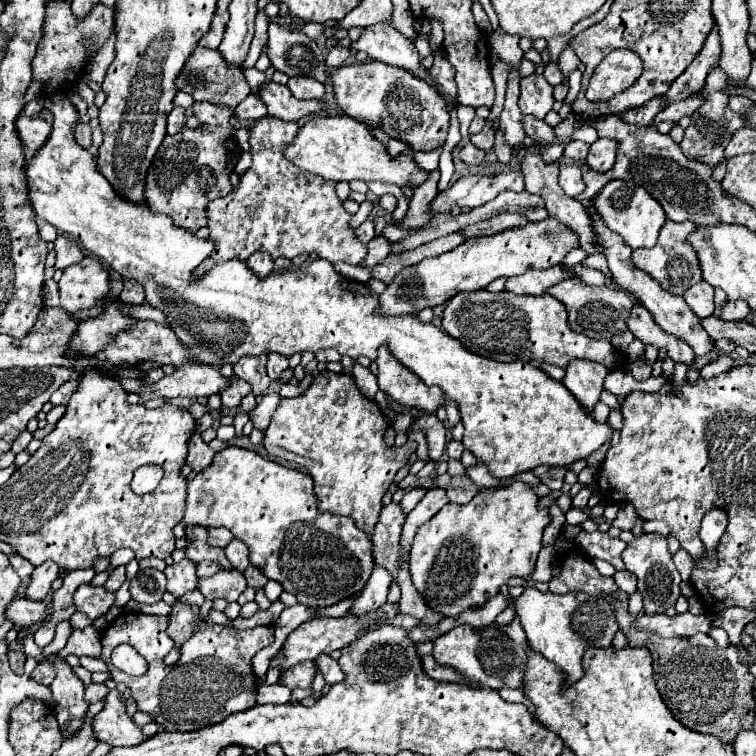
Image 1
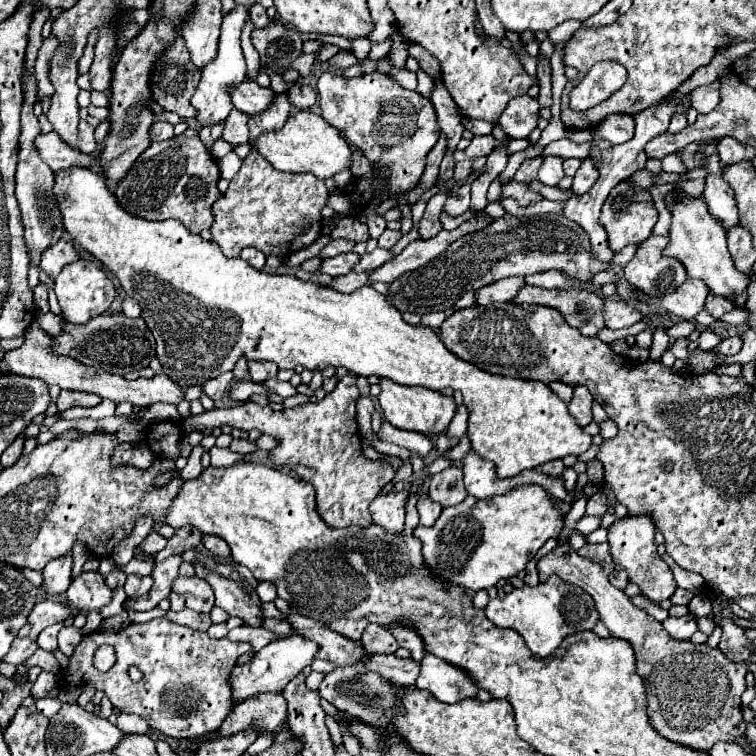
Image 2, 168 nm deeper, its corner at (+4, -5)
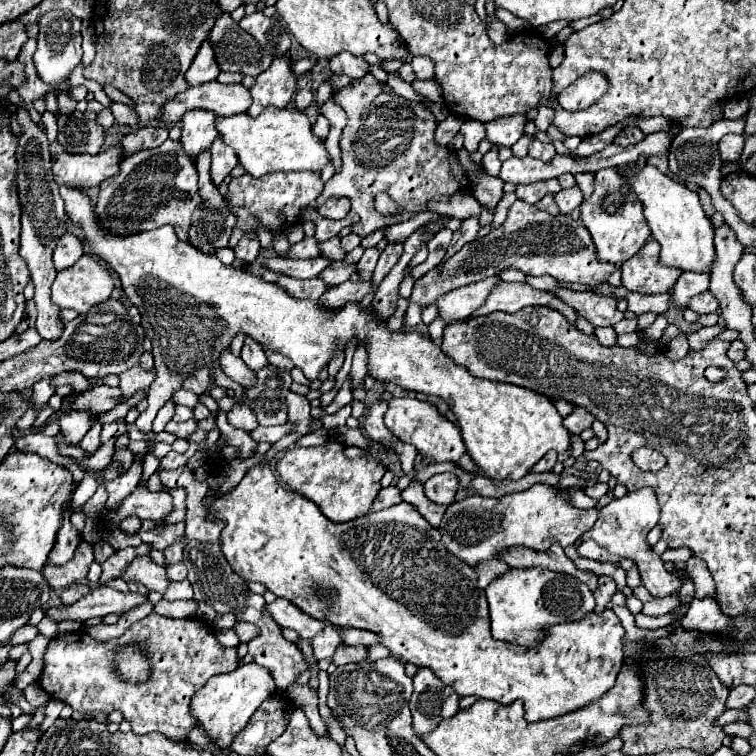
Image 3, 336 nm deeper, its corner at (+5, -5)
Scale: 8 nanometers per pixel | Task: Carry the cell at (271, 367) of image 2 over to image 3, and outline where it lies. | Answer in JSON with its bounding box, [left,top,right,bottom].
[242,339,268,371]

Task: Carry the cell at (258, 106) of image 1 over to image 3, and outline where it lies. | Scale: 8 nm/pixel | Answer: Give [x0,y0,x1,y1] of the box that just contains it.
[210,137,238,185]

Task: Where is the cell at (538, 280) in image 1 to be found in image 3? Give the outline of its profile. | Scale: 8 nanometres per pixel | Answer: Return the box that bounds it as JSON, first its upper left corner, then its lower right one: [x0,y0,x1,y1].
[438,277,500,323]

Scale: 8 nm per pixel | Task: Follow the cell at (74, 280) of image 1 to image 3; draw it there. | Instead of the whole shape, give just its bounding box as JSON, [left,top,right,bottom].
[52,255,114,313]

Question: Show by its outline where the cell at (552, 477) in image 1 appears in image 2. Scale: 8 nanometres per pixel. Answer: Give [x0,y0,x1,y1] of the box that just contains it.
[537,459,565,477]

